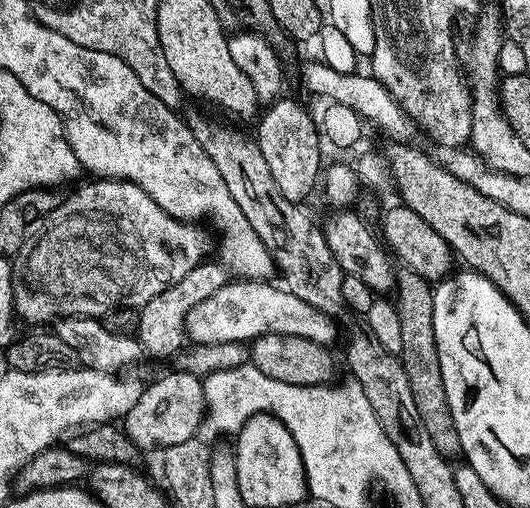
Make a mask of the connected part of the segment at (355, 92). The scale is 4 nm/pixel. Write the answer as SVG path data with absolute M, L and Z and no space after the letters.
M315 59L303 67L302 81L306 84L308 92L315 93L318 97L326 97L324 99L327 102L350 107L352 111L359 114L363 122L369 123L371 121L386 136L386 139L403 143L413 142L414 133L416 134L414 120L403 111L400 103L396 103L393 95L373 75L361 77L360 74L361 72L358 71L340 74L340 72L334 71L332 67L326 65L323 60Z

